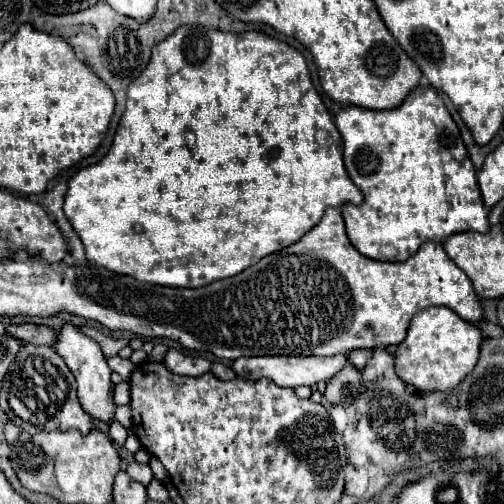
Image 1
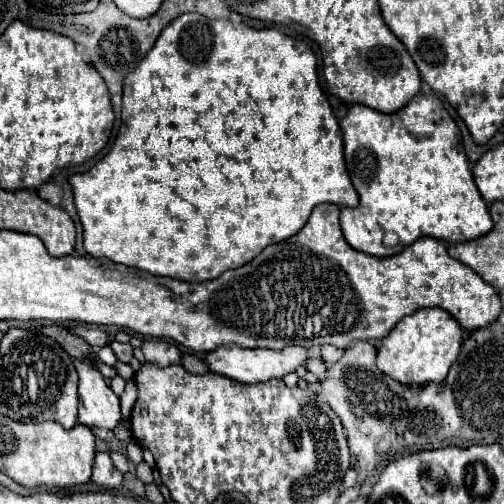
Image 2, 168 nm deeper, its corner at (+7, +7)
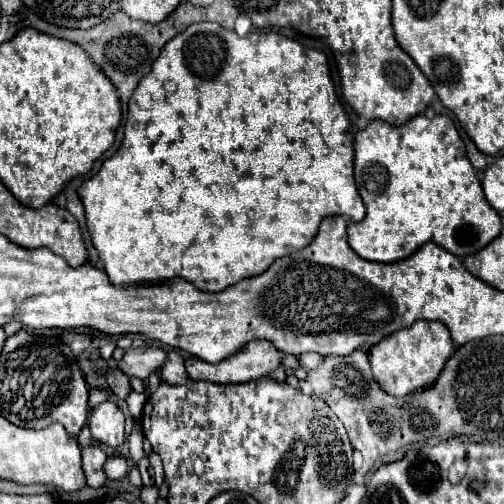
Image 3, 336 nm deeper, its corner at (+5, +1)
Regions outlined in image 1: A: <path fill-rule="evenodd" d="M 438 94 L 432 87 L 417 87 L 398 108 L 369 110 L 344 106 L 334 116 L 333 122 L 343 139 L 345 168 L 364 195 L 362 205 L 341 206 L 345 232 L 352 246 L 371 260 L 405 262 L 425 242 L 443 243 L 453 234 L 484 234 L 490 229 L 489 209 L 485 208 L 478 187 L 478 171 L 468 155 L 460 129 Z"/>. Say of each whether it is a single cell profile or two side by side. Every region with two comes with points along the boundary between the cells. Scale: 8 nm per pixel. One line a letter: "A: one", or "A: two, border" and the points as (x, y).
A: one

